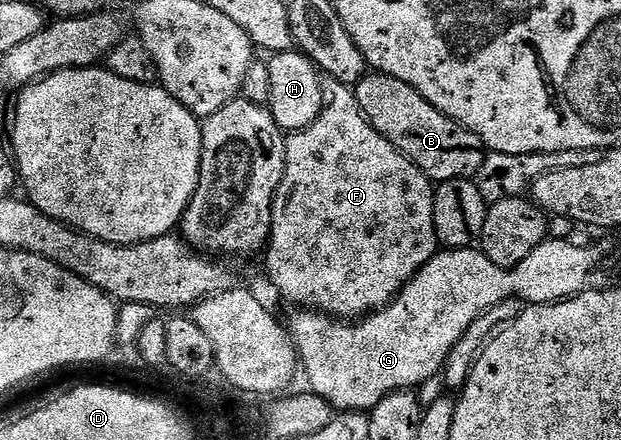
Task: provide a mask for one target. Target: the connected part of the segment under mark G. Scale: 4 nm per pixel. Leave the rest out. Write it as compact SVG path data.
M547 238L546 242L532 249L524 261L515 267L505 268L496 265L478 249L443 250L433 255L413 279L407 283L404 290L386 307L375 311L361 321L343 321L321 311L298 309L288 321L289 335L298 351L301 370L310 382L309 390L318 394L332 408L339 412L359 411L368 413L381 399L388 397L393 391L409 391L418 389L421 383L426 383L434 374L441 372L446 365L450 351L468 333L468 329L492 305L500 305L505 299L521 299L526 305L540 305L543 299L558 298L569 295L579 287L582 279L590 280L594 266L602 262L603 252L596 248L577 247L566 239Z

